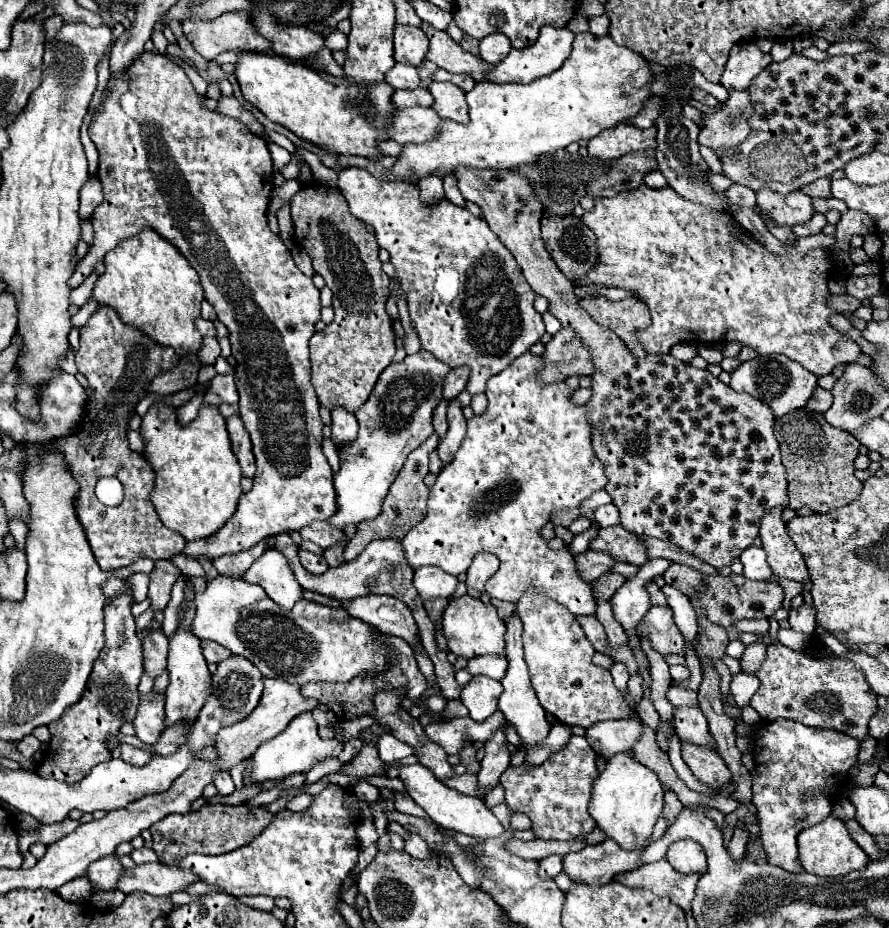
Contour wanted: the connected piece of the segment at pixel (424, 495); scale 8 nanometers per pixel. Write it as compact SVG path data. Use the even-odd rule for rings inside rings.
M432 434L420 448L412 450L408 460L404 462L400 474L396 476L388 496L384 498L384 504L382 504L382 512L376 520L366 520L364 524L360 524L356 528L356 534L354 538L348 542L346 550L344 550L344 560L350 562L354 560L372 540L376 538L394 538L394 540L400 540L414 524L418 524L424 516L426 516L426 500L428 500L428 488L424 486L424 476L428 474L428 454L434 452L438 448L438 442L440 438L436 434Z

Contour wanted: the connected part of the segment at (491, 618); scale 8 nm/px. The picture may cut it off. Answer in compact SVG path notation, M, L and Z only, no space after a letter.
M468 594L462 596L462 598L454 598L446 606L442 622L444 622L444 636L448 640L448 648L456 656L462 656L466 660L476 658L476 656L484 656L484 654L504 656L504 644L506 644L504 642L504 632L506 632L506 626L498 618L496 608L492 604L482 604L480 600L468 596Z

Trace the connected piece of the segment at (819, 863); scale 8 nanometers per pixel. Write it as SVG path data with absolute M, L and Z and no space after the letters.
M828 816L820 824L802 830L798 836L798 852L804 870L816 876L846 876L852 870L866 868L870 862L866 852L850 838L846 824L836 816Z

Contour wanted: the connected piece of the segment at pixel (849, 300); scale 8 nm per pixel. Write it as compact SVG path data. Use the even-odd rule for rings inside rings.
M832 294L832 296L828 298L828 302L830 302L838 312L854 312L856 308L862 306L862 302L860 302L858 298L854 298L854 296L850 296L850 294L842 294L842 296Z

